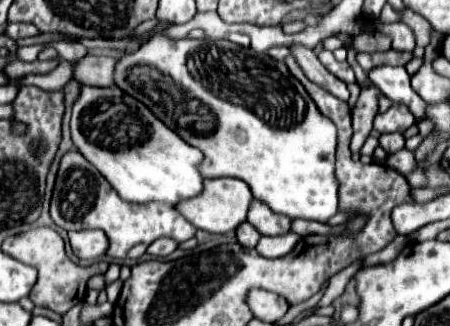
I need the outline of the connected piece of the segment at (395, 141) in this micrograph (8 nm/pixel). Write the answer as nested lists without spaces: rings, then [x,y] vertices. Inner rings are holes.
[[[393,132],[393,134],[381,134],[379,144],[383,146],[383,150],[385,150],[387,154],[395,154],[395,152],[399,152],[399,150],[405,148],[405,138],[403,138],[399,132]]]

